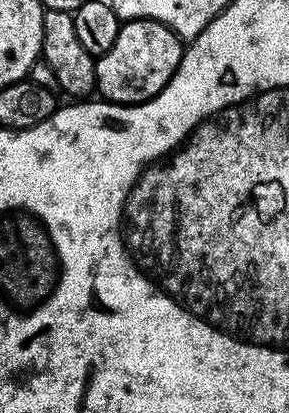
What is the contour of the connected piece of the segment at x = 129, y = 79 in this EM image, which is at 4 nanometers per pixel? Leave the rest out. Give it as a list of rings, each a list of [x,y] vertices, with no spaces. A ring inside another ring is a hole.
[[[130,19],[122,22],[115,45],[97,59],[97,90],[102,100],[132,105],[153,99],[169,84],[177,72],[183,54],[183,40],[167,25],[153,19]]]

